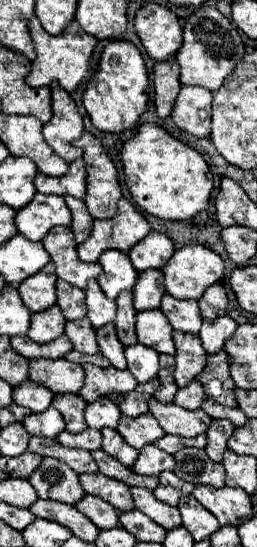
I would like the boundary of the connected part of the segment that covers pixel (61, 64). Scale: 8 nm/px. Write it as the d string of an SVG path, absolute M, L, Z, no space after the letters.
M34 16L32 20L28 20L28 30L34 42L34 50L36 50L36 60L30 66L30 72L26 76L26 84L32 88L40 88L40 86L50 86L50 82L58 82L66 92L72 92L82 78L88 74L88 64L92 58L92 50L96 46L96 38L86 34L80 24L76 20L68 22L64 32L60 36L50 36L40 20Z

